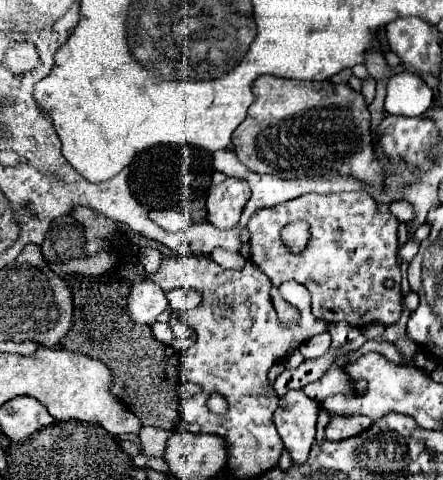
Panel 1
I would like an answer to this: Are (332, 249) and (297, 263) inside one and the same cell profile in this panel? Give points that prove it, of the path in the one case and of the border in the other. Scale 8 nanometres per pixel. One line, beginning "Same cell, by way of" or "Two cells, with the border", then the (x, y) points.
Same cell, by way of (314, 260)

